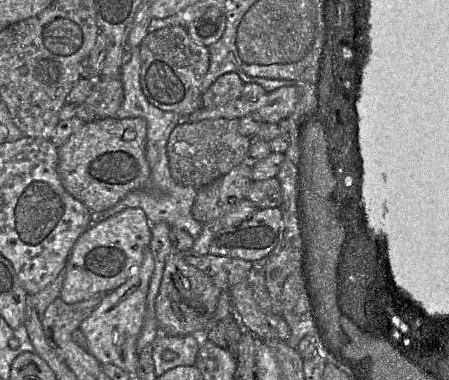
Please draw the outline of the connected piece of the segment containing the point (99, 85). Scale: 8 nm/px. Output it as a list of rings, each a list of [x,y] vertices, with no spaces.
[[[119,76],[97,77],[86,100],[76,107],[76,117],[85,123],[115,117],[124,100],[124,88]]]

